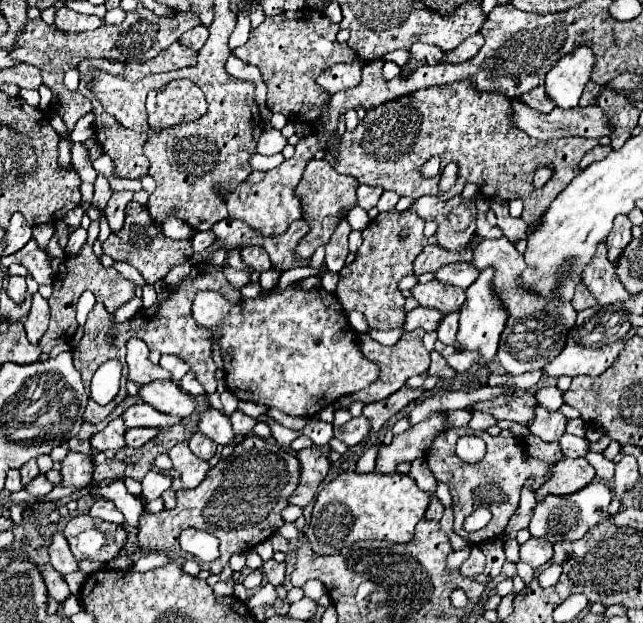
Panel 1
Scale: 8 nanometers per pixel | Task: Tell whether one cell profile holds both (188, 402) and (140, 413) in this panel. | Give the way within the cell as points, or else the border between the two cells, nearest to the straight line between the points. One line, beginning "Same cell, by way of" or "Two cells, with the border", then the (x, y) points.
Two cells, with the border (142, 402), (151, 405), (152, 407), (154, 407), (155, 410), (160, 411), (160, 413), (165, 413), (182, 419)

